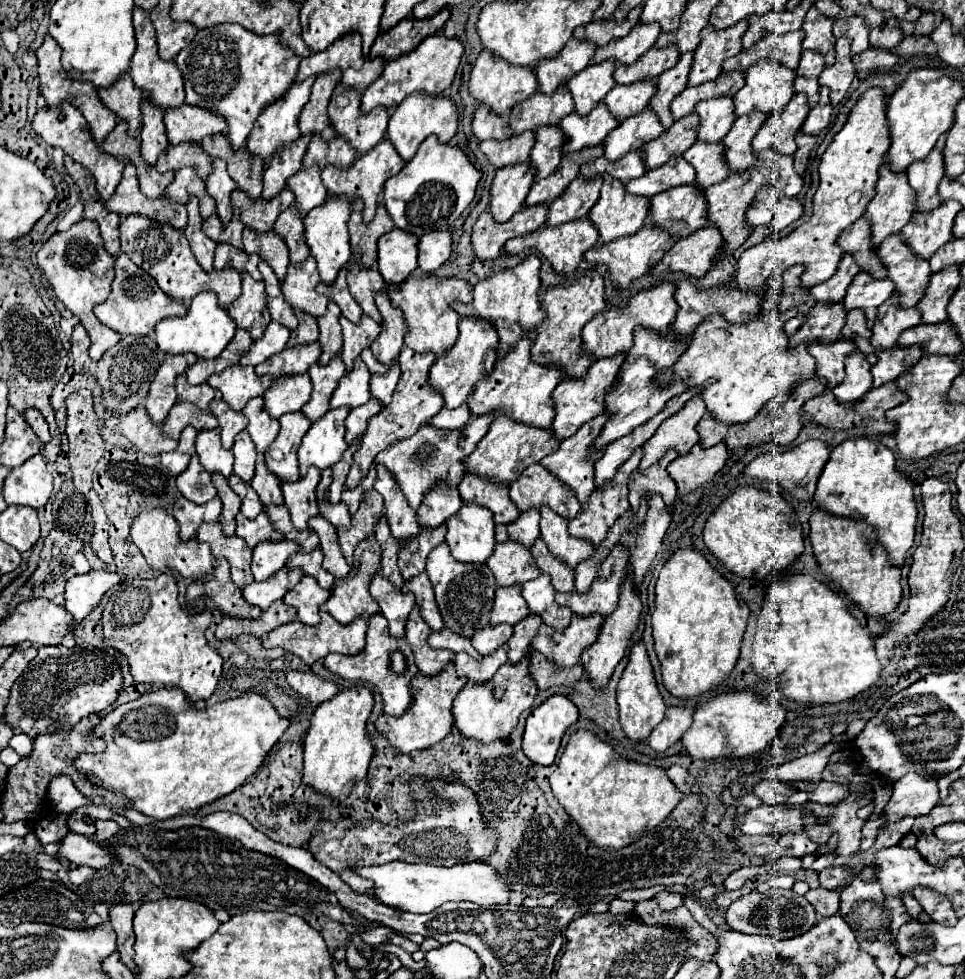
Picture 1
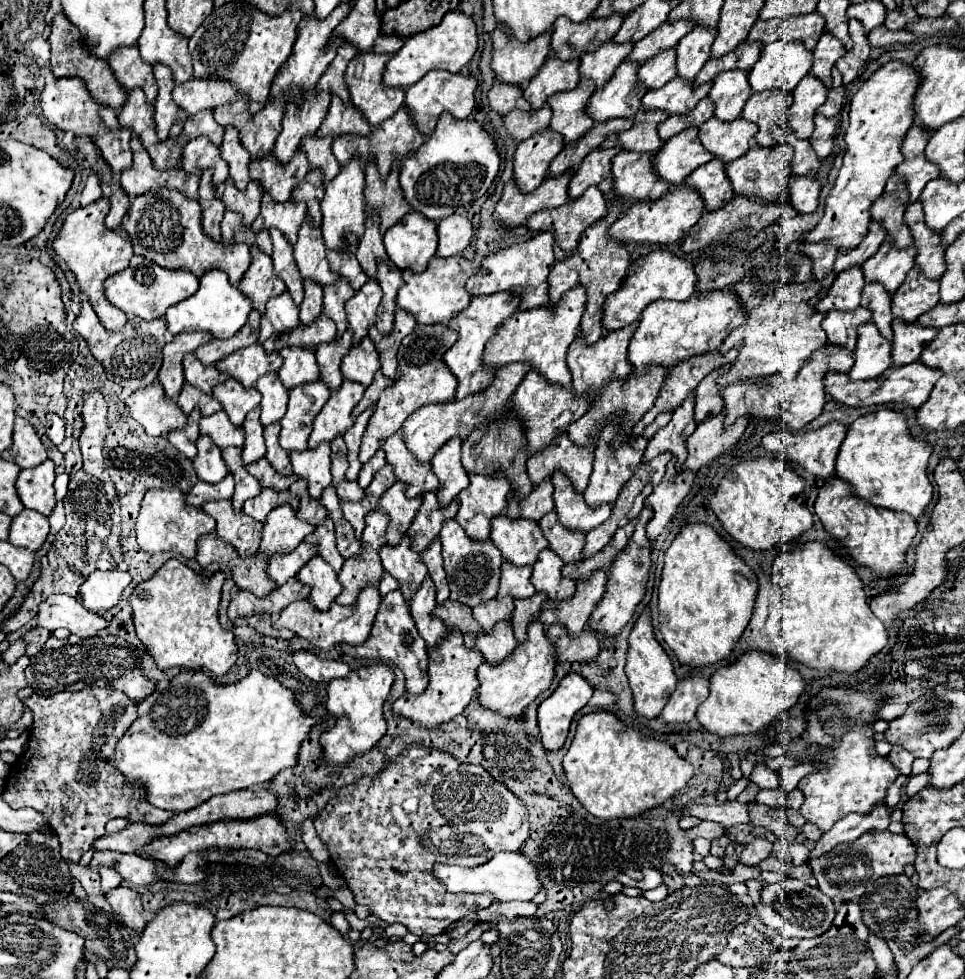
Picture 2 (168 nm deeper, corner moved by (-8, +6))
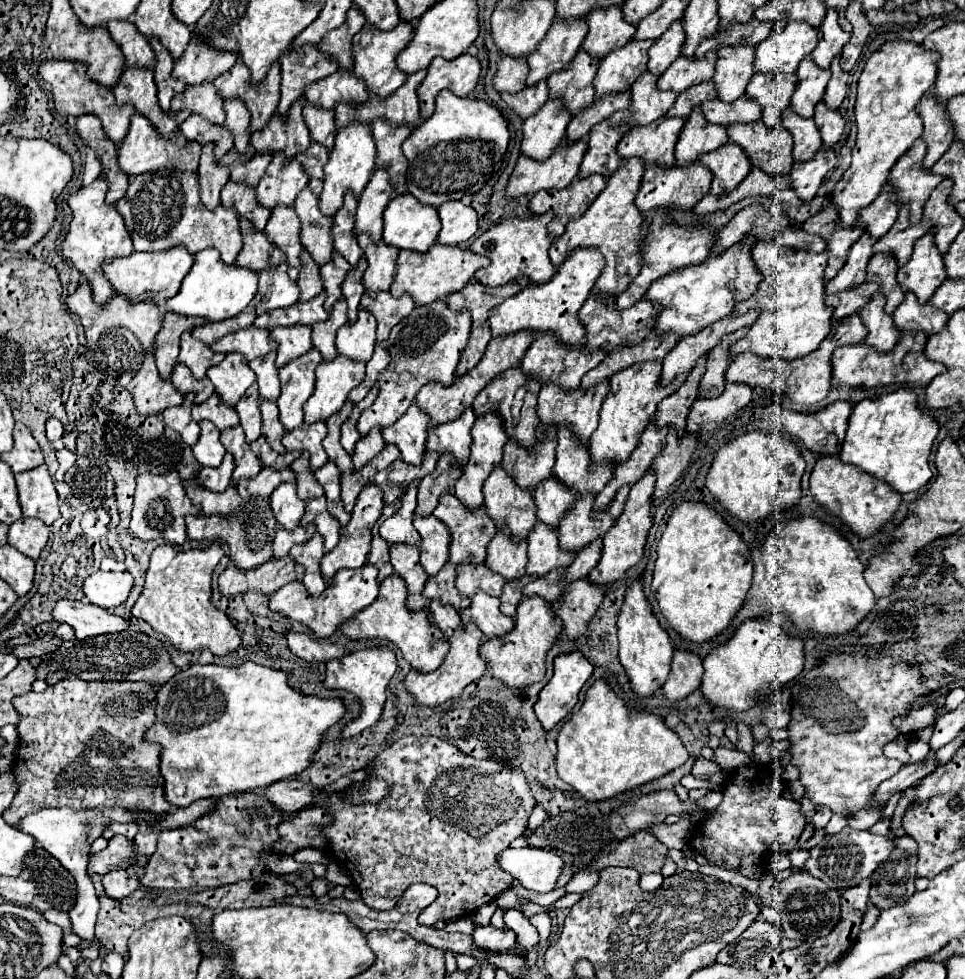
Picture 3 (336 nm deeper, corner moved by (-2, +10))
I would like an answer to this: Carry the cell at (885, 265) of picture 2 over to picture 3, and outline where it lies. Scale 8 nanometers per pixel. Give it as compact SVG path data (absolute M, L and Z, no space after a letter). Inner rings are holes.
M902 205L896 223L882 239L876 241L874 251L892 251L896 255L898 265L902 267L908 263L914 243L928 231L930 231L930 223L920 221L918 225L910 225L910 211L906 205Z

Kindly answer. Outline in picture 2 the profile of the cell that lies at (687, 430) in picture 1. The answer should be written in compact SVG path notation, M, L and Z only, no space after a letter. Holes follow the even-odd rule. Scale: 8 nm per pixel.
M710 373L700 381L696 387L696 407L694 407L694 421L702 423L704 417L714 417L722 411L722 393L716 385L716 373Z

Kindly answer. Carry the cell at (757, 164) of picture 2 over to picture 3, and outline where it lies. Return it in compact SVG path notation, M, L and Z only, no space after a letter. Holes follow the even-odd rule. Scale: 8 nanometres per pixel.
M762 121L734 123L728 127L728 137L742 145L752 165L762 167L770 175L786 177L794 165L792 137L784 125L766 127Z

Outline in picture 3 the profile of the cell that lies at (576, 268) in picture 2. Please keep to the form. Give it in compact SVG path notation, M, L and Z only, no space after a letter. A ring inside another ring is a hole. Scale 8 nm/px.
M630 157L628 161L624 161L614 171L614 175L608 177L606 189L586 209L586 213L580 215L578 219L572 219L566 225L566 231L550 247L550 259L552 259L554 267L562 265L562 259L566 257L566 253L570 253L576 247L598 247L606 259L606 265L594 285L594 291L608 293L612 299L616 299L616 295L622 293L626 289L626 285L630 285L630 279L636 277L642 267L640 249L642 249L642 241L644 241L644 237L642 237L644 215L634 205L634 197L640 189L644 165L646 163L642 163L642 159L638 159L638 157Z

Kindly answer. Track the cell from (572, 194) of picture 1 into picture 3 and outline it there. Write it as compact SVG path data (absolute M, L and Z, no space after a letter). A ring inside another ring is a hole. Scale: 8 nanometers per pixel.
M608 119L594 125L594 129L590 131L588 151L580 165L578 177L588 177L594 173L610 177L620 167L620 155L616 151L616 145L618 145L618 139L622 139L628 129L630 129L628 125L620 125L620 129L612 127Z

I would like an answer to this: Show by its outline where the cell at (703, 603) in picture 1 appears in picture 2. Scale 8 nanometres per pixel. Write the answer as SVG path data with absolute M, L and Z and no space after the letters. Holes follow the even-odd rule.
M692 523L684 527L664 557L662 581L658 587L658 611L660 611L660 633L666 645L672 649L682 665L706 667L722 659L728 659L736 643L740 641L746 625L752 617L752 607L756 601L756 575L744 565L740 557L734 555L730 545L716 535L716 531L704 523Z

